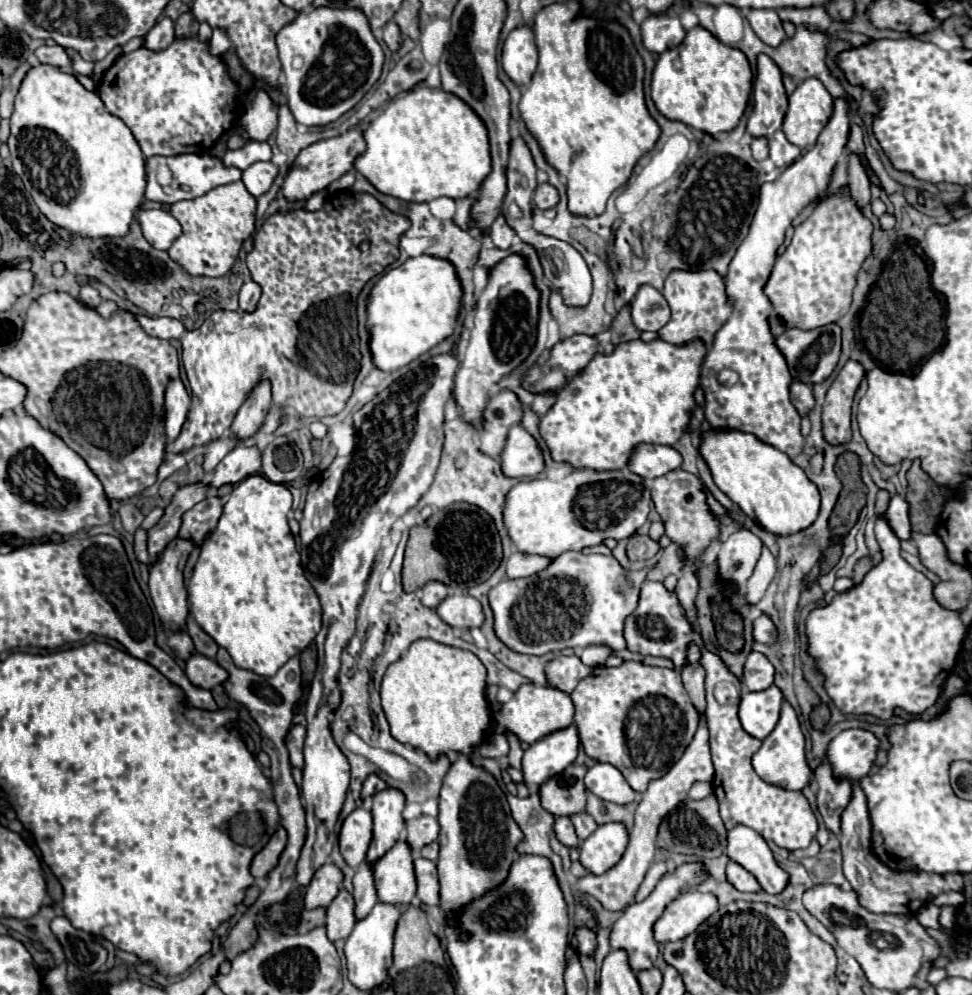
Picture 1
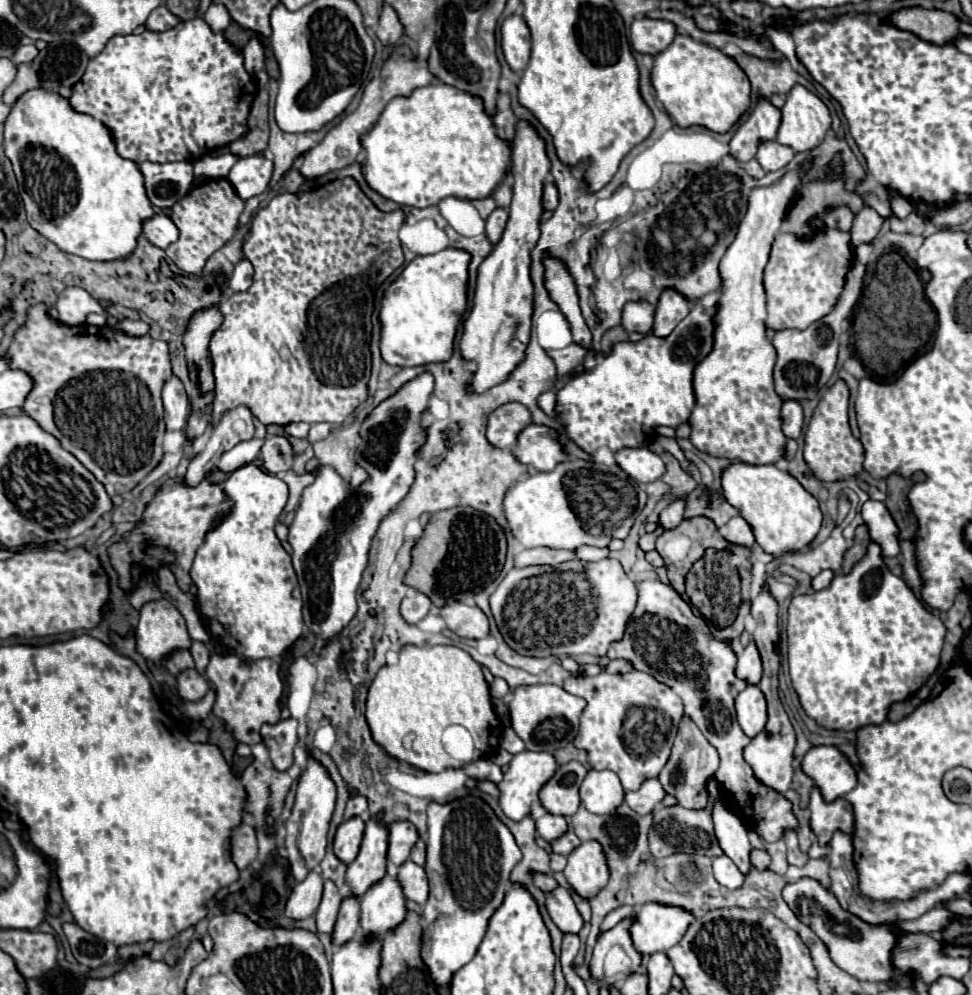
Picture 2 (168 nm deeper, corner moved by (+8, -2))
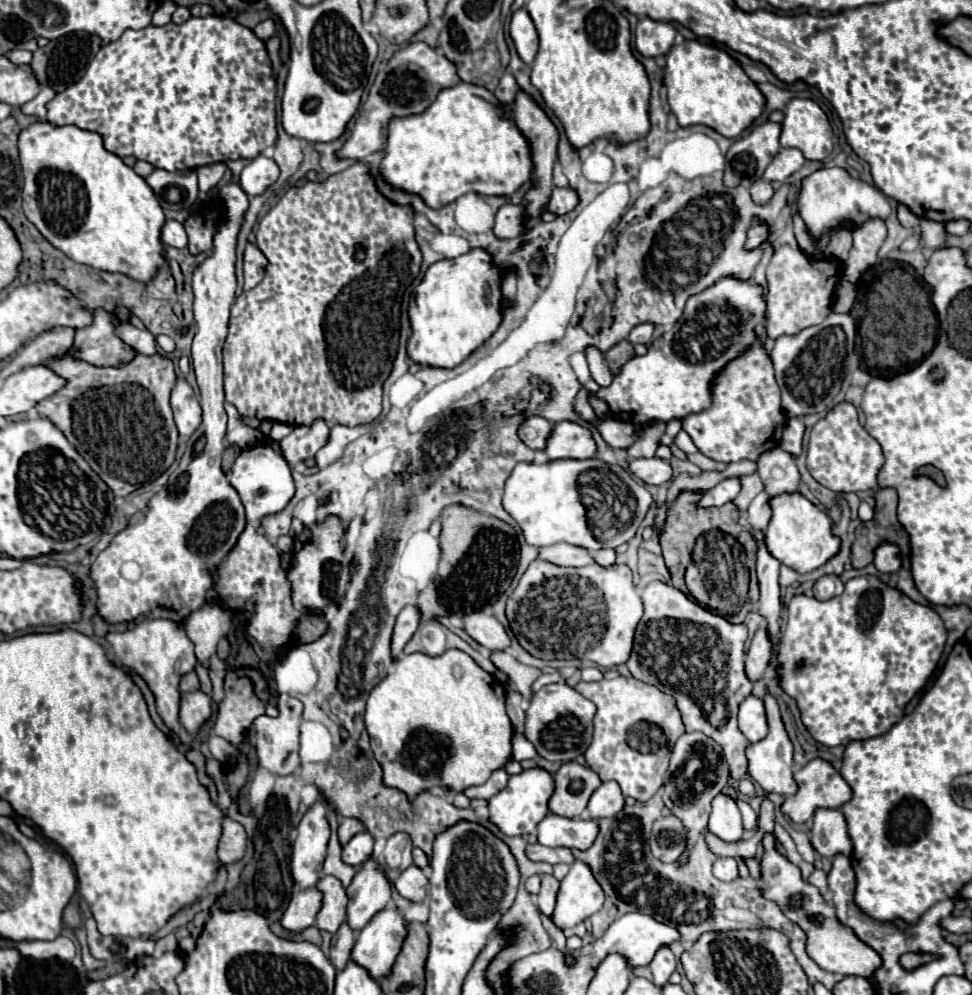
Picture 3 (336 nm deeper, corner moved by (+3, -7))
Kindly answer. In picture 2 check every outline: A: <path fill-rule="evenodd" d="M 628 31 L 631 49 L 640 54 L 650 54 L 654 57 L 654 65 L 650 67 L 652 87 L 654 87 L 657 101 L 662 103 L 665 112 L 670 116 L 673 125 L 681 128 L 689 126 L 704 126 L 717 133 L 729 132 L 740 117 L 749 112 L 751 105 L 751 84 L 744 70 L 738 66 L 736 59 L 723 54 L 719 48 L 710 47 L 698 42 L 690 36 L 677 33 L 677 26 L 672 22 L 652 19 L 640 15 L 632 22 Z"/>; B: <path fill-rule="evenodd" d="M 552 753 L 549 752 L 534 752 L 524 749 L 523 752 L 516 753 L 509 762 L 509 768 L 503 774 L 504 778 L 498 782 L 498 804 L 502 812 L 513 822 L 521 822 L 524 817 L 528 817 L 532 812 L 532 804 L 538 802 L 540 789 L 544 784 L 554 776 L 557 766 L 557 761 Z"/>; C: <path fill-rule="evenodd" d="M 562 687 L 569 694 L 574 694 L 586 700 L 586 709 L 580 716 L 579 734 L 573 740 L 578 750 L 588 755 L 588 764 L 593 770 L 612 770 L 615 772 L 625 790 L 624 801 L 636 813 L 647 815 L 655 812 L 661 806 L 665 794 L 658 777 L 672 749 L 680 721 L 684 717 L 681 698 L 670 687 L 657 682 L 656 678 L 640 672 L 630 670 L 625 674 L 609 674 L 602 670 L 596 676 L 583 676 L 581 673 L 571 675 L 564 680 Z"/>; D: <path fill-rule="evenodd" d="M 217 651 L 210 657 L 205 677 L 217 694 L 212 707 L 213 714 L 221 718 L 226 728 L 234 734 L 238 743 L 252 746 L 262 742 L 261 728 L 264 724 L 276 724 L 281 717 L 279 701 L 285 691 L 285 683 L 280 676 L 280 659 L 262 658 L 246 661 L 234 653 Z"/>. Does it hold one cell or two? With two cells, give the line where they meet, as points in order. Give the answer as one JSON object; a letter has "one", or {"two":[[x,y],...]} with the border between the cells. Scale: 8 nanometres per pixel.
{"A":{"two":[[677,33],[664,49],[652,56]]},"B":"one","C":{"two":[[656,777],[649,777],[638,789],[625,791]]},"D":"one"}

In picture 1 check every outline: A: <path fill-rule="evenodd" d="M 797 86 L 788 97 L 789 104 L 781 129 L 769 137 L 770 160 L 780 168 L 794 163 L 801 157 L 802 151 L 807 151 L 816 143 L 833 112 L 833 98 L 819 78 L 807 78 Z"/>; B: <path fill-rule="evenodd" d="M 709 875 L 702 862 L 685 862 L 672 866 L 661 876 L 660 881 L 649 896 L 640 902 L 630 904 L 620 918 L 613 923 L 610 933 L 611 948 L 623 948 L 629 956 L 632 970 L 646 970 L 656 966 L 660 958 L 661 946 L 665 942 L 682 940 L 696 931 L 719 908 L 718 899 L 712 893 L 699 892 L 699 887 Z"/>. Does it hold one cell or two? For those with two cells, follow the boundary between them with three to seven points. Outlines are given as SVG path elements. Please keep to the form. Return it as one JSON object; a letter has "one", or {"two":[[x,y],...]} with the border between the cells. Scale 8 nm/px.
{"A":{"two":[[781,129],[783,134],[792,143],[803,150]]},"B":{"two":[[694,889],[691,888],[680,893],[663,910],[654,923],[654,939],[660,946]]}}

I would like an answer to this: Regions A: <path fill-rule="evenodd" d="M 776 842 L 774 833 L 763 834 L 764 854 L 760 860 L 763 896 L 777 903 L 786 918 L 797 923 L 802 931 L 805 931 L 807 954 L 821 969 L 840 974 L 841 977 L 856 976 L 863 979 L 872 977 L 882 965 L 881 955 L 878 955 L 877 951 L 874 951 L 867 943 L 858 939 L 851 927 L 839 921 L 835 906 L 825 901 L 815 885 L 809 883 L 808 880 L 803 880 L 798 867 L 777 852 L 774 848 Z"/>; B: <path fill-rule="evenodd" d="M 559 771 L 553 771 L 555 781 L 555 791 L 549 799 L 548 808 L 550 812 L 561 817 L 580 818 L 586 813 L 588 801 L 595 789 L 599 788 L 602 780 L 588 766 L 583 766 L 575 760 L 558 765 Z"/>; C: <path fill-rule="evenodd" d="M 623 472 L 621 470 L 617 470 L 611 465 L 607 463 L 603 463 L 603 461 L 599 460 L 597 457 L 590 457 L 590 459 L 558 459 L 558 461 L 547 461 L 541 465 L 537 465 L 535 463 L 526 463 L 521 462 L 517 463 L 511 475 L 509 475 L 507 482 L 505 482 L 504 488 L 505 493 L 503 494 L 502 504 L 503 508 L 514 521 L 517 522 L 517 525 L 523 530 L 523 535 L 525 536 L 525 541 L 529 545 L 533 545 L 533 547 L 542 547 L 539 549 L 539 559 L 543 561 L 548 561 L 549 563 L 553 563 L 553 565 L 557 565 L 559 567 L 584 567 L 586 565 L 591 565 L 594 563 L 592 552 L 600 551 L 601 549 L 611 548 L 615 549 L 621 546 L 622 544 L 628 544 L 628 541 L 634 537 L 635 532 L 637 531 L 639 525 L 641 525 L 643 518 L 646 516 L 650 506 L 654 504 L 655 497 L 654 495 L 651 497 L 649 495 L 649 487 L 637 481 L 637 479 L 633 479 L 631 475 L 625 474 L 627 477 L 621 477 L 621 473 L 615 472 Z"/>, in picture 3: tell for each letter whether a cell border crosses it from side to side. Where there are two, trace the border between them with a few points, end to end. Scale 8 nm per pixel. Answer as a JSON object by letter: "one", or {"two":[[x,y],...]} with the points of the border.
{"A":"one","B":"one","C":{"two":[[542,547],[556,542],[568,542],[576,546],[583,546],[591,552]]}}

